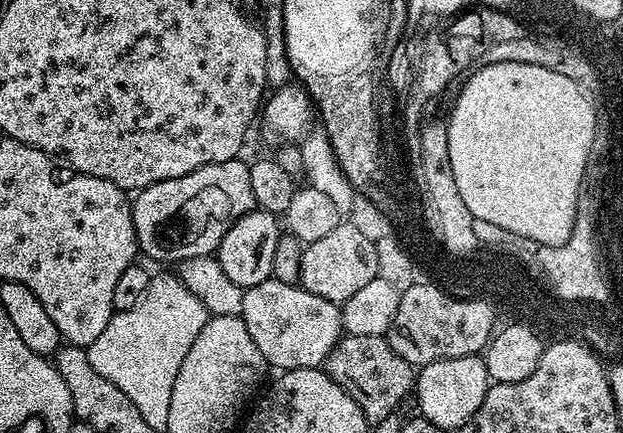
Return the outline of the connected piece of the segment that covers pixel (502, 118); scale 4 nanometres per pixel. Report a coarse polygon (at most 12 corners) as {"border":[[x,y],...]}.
{"border":[[479,66],[445,124],[472,215],[574,230],[596,109],[573,78]]}

